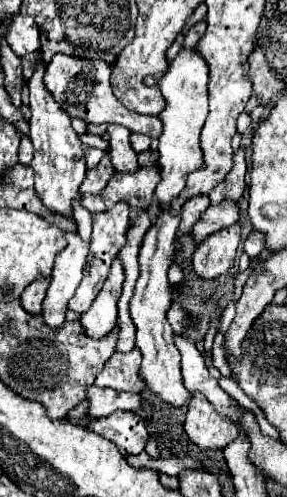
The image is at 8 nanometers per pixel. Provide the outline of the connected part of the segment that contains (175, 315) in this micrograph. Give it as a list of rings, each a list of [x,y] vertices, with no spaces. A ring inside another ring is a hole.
[[[173,304],[169,308],[169,312],[167,312],[167,320],[169,320],[169,324],[173,326],[173,330],[177,334],[185,334],[183,332],[183,318],[185,318],[185,310],[179,304]]]

